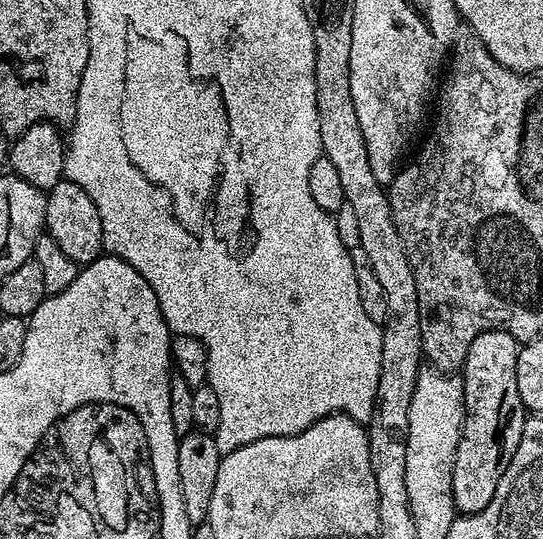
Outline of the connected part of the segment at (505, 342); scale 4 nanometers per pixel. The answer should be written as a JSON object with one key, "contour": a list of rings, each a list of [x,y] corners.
{"contour":[[[483,331],[474,337],[470,349],[466,353],[466,361],[462,368],[464,381],[464,428],[458,441],[458,449],[454,453],[454,469],[452,470],[452,492],[454,505],[460,515],[473,515],[494,498],[494,489],[498,489],[498,481],[502,481],[502,473],[510,465],[514,453],[518,449],[518,441],[522,441],[522,429],[526,412],[522,405],[522,397],[518,397],[518,353],[520,347],[514,337],[505,331]]]}

